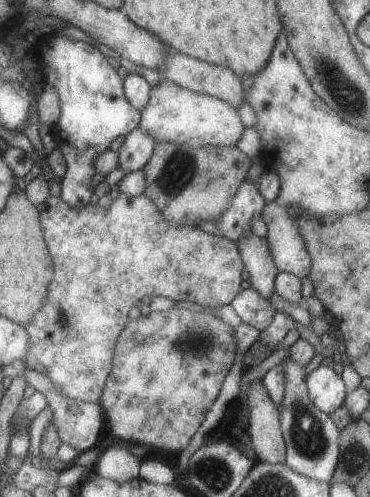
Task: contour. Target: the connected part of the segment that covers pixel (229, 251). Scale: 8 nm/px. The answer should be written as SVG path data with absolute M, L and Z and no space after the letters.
M119 194L108 208L90 203L81 207L68 206L58 196L48 198L37 206L41 230L48 254L54 264L54 276L48 284L48 294L42 308L24 326L28 334L27 360L46 368L52 386L66 398L98 403L109 370L112 368L114 344L126 326L128 311L139 305L142 296L164 297L172 302L194 302L203 307L229 305L241 291L242 260L236 243L224 237L203 232L195 226L176 226L166 222L154 202L144 195Z

